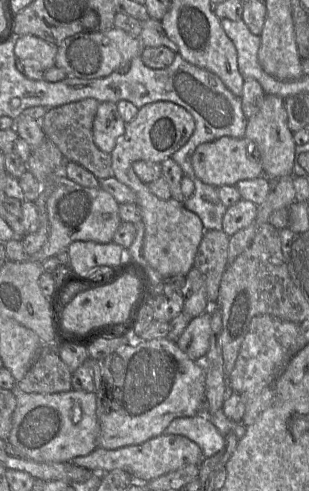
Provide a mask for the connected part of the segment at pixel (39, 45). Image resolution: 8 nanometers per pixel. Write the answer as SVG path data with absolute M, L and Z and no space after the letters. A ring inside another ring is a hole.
M23 35L17 37L14 53L18 60L36 60L47 70L55 66L57 47L36 36Z

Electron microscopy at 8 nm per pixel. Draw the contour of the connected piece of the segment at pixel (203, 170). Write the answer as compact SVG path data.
M226 136L199 145L192 155L192 167L201 182L215 188L236 186L239 181L256 179L263 175L260 153L247 138Z

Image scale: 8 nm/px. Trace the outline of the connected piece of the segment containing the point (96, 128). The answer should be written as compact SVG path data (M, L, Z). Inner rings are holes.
M101 102L94 118L92 134L95 145L104 153L111 154L118 138L124 134L126 123L117 106L111 102Z

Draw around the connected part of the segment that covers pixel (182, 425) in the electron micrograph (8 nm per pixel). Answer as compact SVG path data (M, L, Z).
M206 412L175 418L164 433L186 436L201 448L204 458L218 453L226 443L225 436L211 422Z

